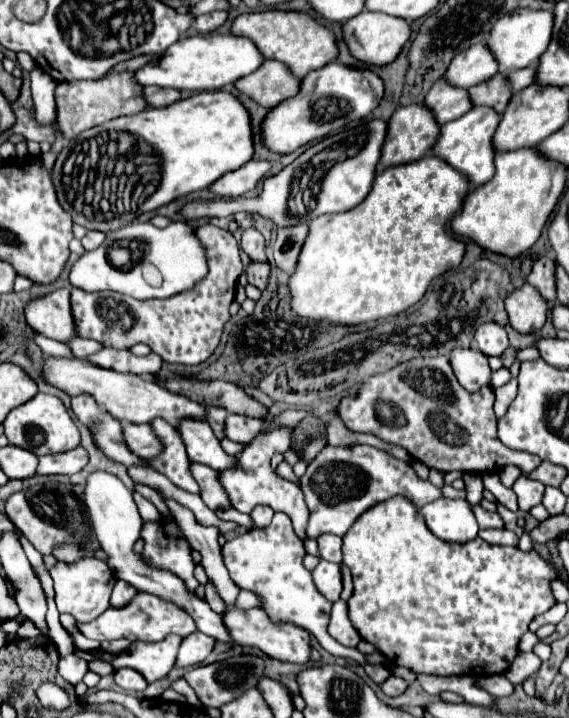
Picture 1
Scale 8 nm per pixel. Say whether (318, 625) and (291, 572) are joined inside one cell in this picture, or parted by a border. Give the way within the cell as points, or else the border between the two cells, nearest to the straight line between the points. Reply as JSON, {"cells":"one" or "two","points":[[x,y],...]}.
{"cells":"one","points":[[298,599]]}

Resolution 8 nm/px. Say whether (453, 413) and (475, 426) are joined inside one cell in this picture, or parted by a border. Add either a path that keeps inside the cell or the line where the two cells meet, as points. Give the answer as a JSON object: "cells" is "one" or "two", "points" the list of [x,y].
{"cells":"one","points":[[473,428]]}

